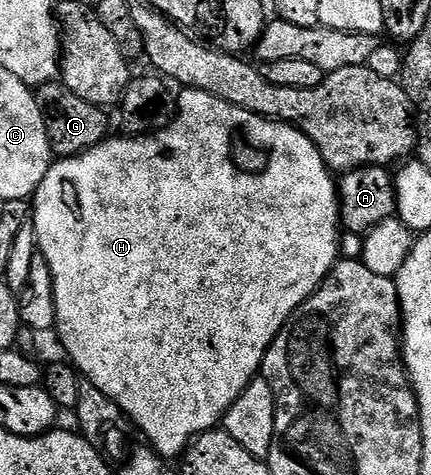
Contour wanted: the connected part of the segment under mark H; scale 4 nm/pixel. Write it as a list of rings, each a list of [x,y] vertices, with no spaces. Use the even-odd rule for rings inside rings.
[[[183,89],[177,97],[177,112],[174,121],[169,125],[164,125],[162,129],[155,130],[154,133],[146,135],[122,135],[123,137],[112,136],[110,139],[102,141],[97,147],[93,147],[84,153],[78,153],[76,157],[64,157],[56,160],[52,164],[51,170],[45,175],[44,181],[37,187],[33,196],[33,225],[35,221],[35,237],[39,240],[38,252],[43,256],[48,265],[51,266],[51,288],[55,298],[55,328],[54,332],[59,333],[59,341],[63,344],[63,349],[68,353],[70,364],[74,365],[76,370],[90,384],[97,386],[121,411],[131,420],[132,426],[144,433],[146,440],[161,454],[168,459],[182,458],[186,448],[195,438],[200,437],[203,433],[208,433],[210,429],[216,428],[222,422],[223,417],[233,407],[233,403],[245,391],[245,387],[250,381],[254,381],[257,374],[262,370],[263,360],[281,327],[319,289],[320,283],[331,274],[331,268],[336,261],[340,260],[339,253],[339,233],[341,234],[341,218],[339,216],[339,194],[337,192],[337,181],[333,176],[332,170],[327,168],[323,157],[319,153],[317,146],[310,141],[306,133],[296,129],[293,125],[287,125],[283,121],[270,121],[267,117],[262,117],[256,113],[245,111],[233,103],[225,103],[225,99],[217,99],[205,91],[196,89]]]

